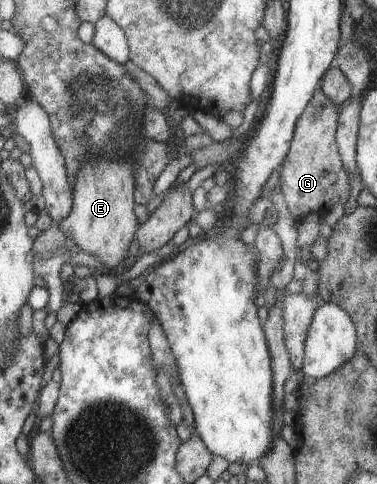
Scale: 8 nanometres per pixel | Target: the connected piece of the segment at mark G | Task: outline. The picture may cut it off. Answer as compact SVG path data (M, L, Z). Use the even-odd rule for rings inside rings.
M318 86L305 110L295 121L293 138L279 168L278 181L287 210L298 223L311 213L323 218L332 206L344 204L349 198L349 180L335 138L339 109L335 104L329 104L329 98Z

